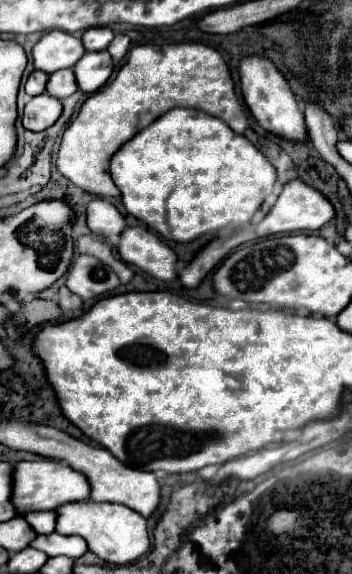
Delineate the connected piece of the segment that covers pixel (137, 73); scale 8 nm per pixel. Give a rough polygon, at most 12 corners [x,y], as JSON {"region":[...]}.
{"region":[[200,42],[134,46],[64,130],[60,174],[120,196],[110,158],[178,106],[238,134],[228,66]]}

